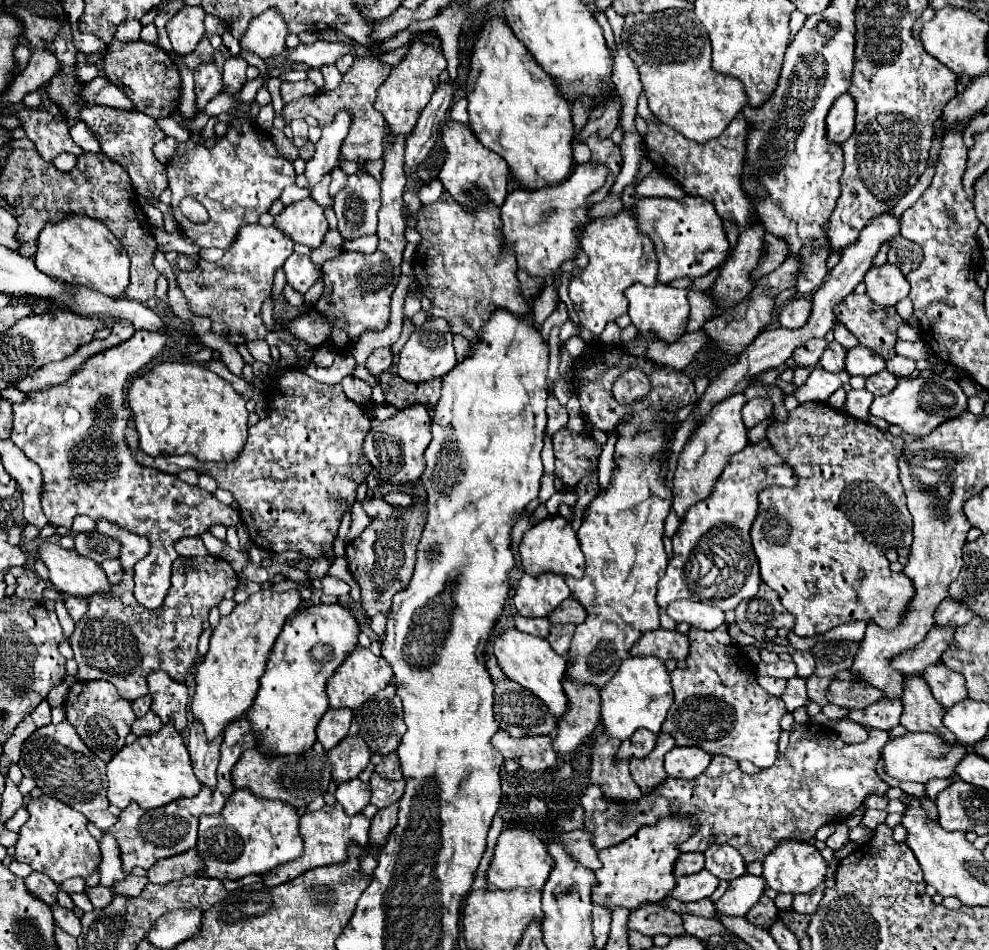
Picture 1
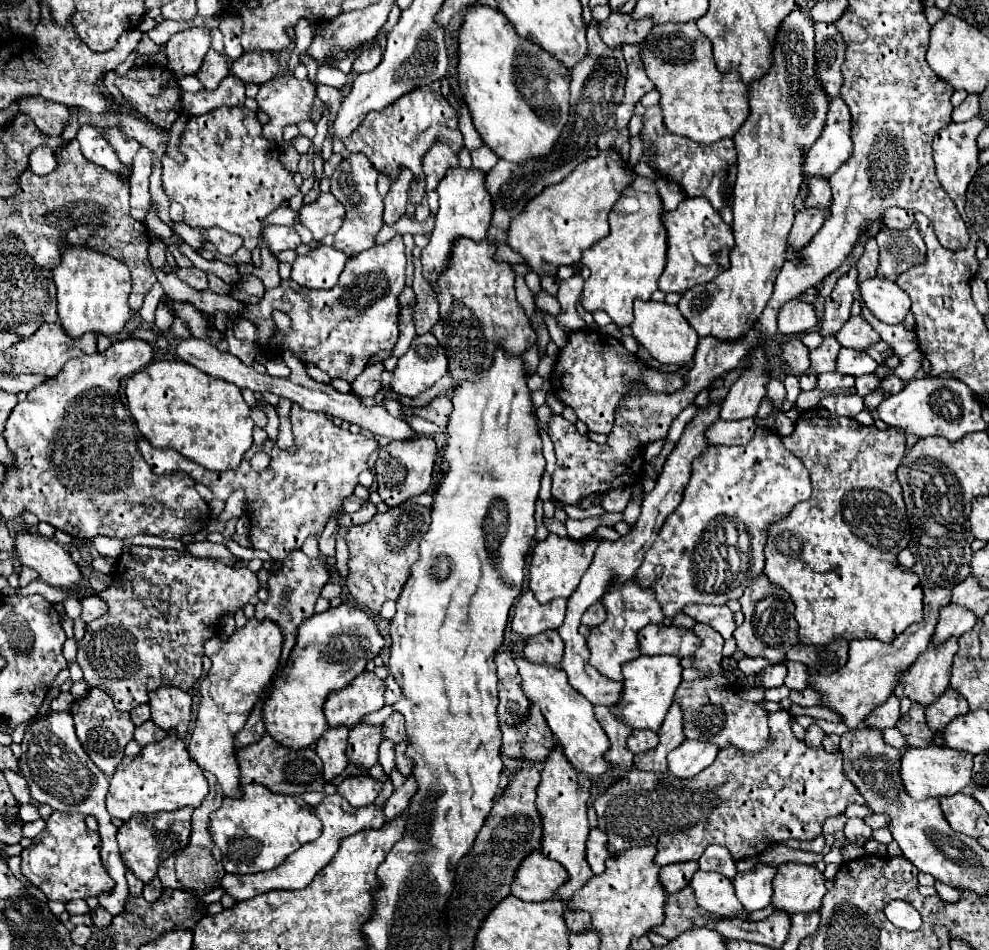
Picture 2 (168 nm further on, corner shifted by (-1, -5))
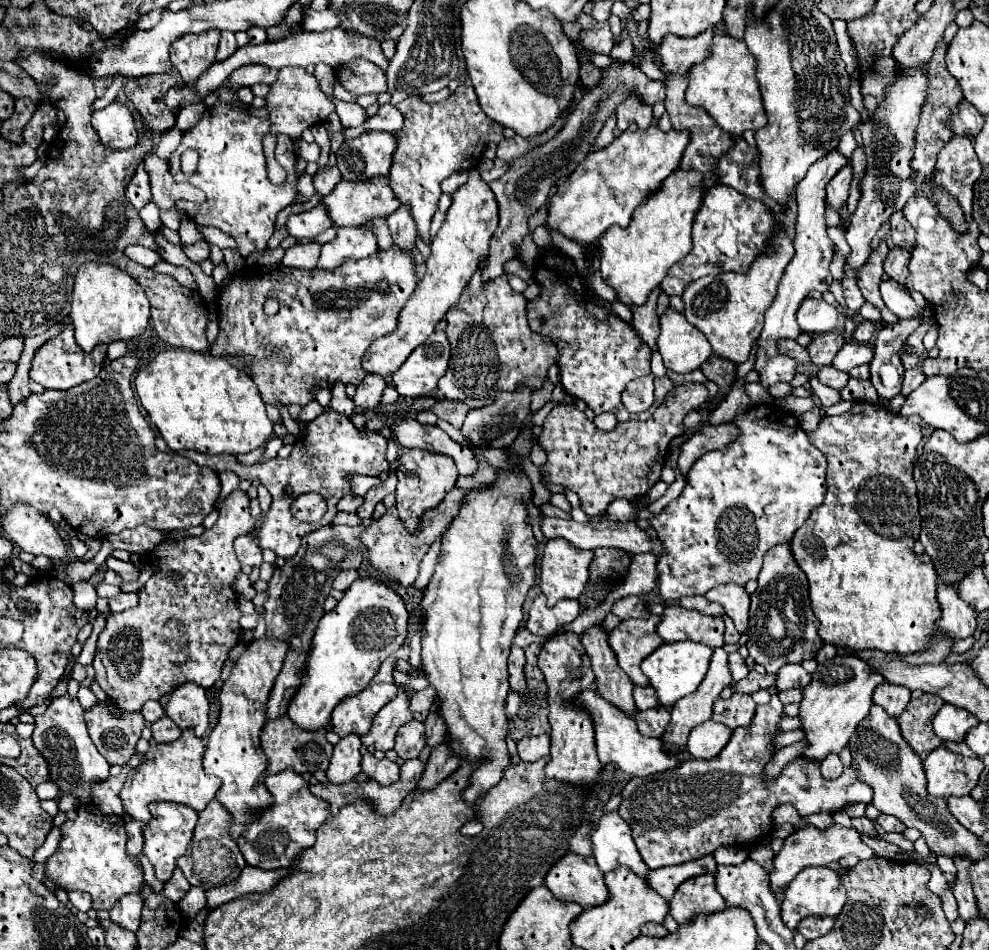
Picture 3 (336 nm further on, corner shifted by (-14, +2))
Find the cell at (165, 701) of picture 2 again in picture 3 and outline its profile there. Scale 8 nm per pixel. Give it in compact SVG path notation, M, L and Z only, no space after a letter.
M184 683L176 687L176 691L164 695L160 699L166 715L180 729L194 729L198 737L202 737L208 729L208 699L206 691L196 683Z

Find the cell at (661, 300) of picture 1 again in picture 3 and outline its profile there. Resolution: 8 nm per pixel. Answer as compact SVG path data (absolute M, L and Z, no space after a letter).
M672 307L658 317L660 335L656 339L658 351L664 359L664 365L676 373L688 373L698 369L710 355L712 347L684 315Z

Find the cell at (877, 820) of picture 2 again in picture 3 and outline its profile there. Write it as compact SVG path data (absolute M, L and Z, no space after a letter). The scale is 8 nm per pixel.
M880 815L878 819L876 819L876 823L886 831L886 833L902 833L906 827L900 823L900 819L896 819L896 817L892 817L892 815Z

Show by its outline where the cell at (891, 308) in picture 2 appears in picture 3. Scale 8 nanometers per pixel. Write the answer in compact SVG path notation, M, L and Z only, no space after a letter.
M892 279L882 281L880 283L880 293L882 293L882 299L884 299L886 307L900 319L912 319L920 311L920 307L912 299L910 291L902 283L896 283Z

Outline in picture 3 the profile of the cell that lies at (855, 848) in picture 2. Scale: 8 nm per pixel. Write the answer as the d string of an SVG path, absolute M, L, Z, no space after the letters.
M808 825L800 831L796 831L794 835L790 835L784 841L782 851L778 855L774 855L772 871L768 873L770 889L772 889L772 893L778 893L798 875L800 869L804 869L808 865L828 865L828 863L838 861L840 857L846 857L846 855L856 855L858 859L868 859L868 857L874 855L874 851L862 841L862 837L858 835L856 829L846 829L842 825L832 825L830 829L820 831L814 825Z

